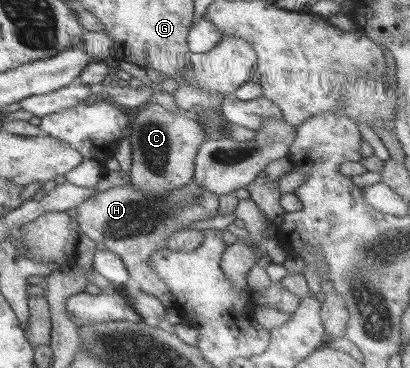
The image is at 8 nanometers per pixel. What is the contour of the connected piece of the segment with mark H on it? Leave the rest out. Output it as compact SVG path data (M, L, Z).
M191 182L166 196L144 196L131 184L117 186L79 204L75 220L81 234L86 234L95 243L102 242L105 248L116 254L128 270L129 277L138 282L144 293L158 298L167 308L174 307L174 298L167 285L150 267L150 258L157 250L166 249L165 240L173 233L196 220L217 216L218 196Z

